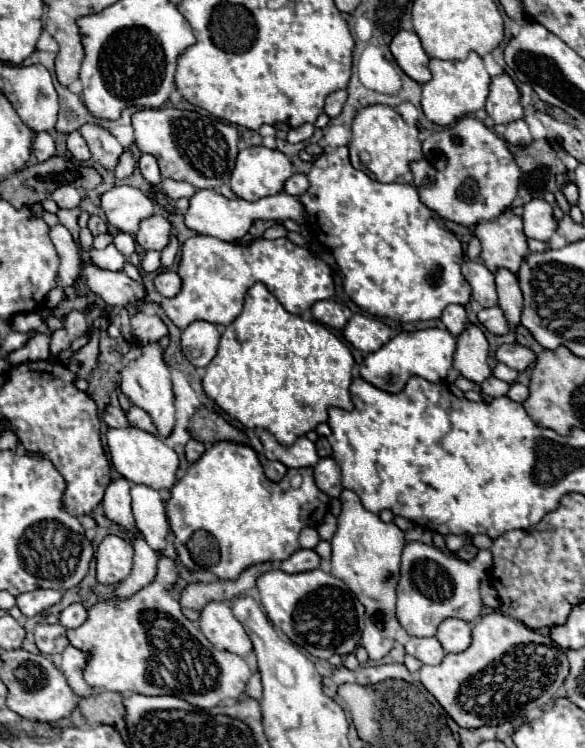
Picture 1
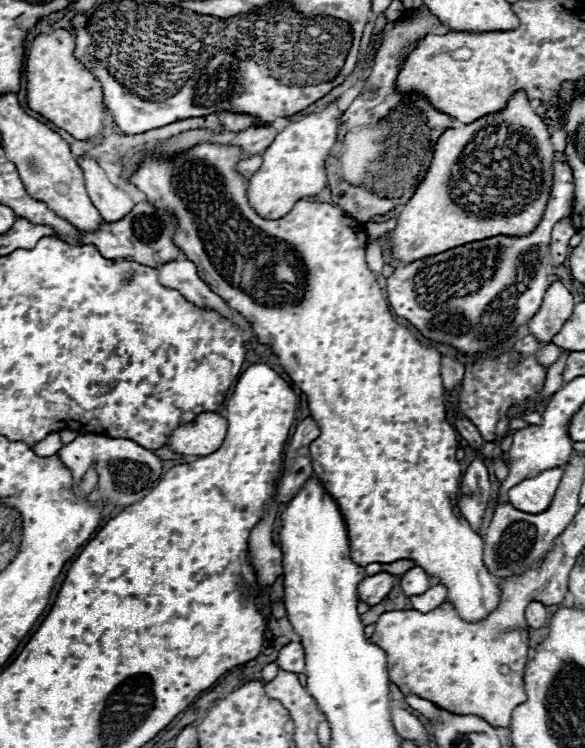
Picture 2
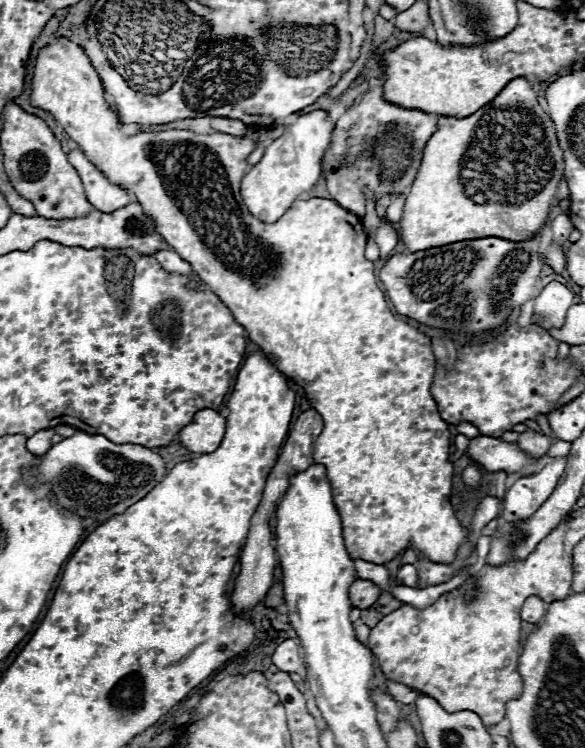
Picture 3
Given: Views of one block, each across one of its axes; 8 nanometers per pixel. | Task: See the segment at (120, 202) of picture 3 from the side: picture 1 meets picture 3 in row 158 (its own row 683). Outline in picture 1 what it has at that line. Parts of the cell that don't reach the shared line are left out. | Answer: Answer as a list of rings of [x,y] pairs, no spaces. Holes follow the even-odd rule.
[[[68,644],[62,652],[62,672],[64,672],[70,688],[78,696],[92,696],[94,694],[92,686],[88,686],[82,676],[82,670],[86,668],[88,660],[90,660],[90,654],[82,652],[80,648],[74,648],[72,644]]]

